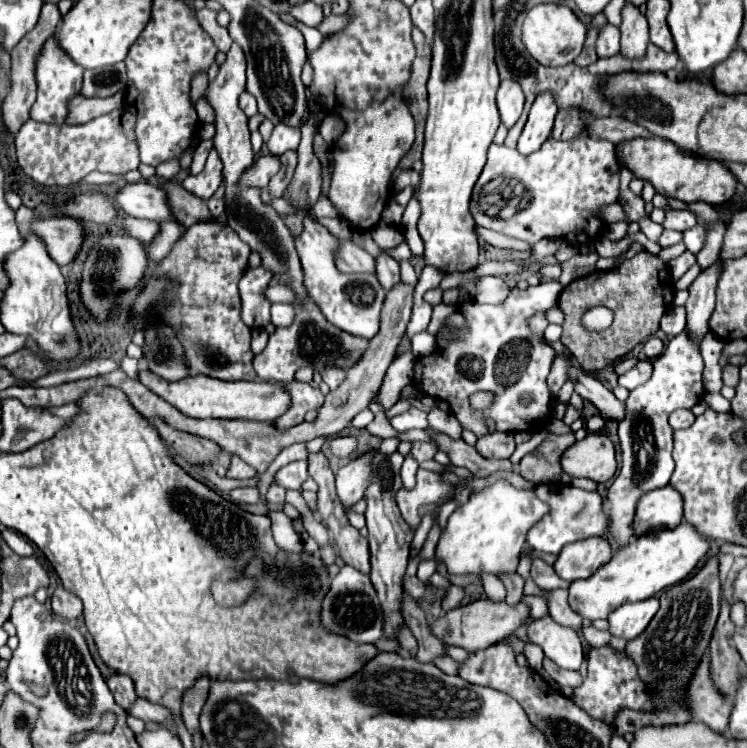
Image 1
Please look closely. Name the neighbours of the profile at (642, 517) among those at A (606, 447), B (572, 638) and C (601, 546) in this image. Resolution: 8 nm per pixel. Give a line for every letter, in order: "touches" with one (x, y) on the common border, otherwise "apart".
A: apart
B: apart
C: apart

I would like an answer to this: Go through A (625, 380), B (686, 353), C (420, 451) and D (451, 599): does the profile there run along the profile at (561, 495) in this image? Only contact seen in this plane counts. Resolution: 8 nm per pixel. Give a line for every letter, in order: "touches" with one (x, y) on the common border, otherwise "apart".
A: apart
B: touches (608, 518)
C: apart
D: apart

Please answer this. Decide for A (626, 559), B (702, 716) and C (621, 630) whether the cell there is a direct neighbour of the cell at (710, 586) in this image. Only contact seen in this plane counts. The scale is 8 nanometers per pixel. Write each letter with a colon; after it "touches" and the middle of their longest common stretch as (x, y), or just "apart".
A: touches (673, 584)
B: touches (695, 669)
C: touches (649, 622)

